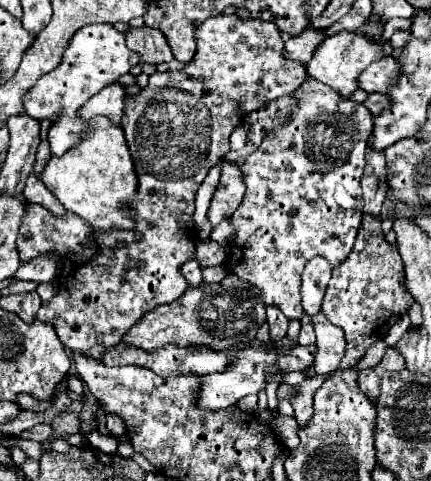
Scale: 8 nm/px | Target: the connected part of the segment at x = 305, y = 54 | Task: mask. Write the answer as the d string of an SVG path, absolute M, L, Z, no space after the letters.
M305 29L299 37L291 37L285 43L285 57L301 63L309 63L317 47L325 41L325 29Z

